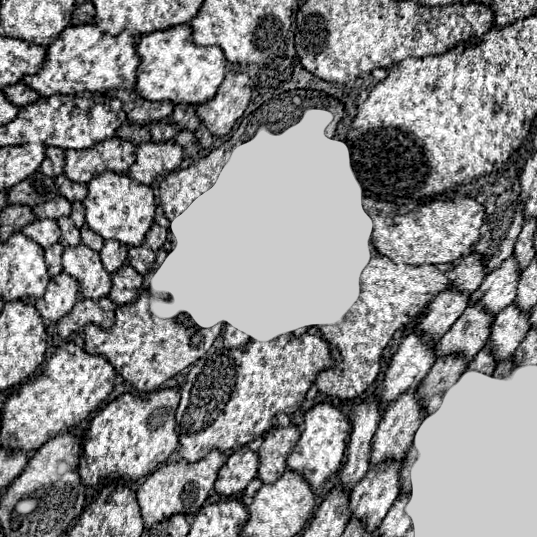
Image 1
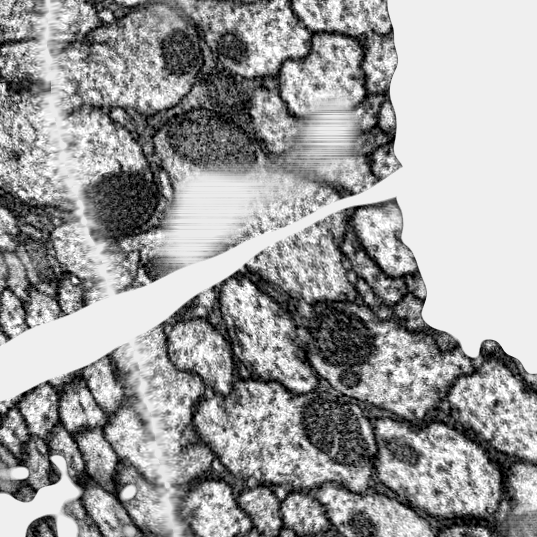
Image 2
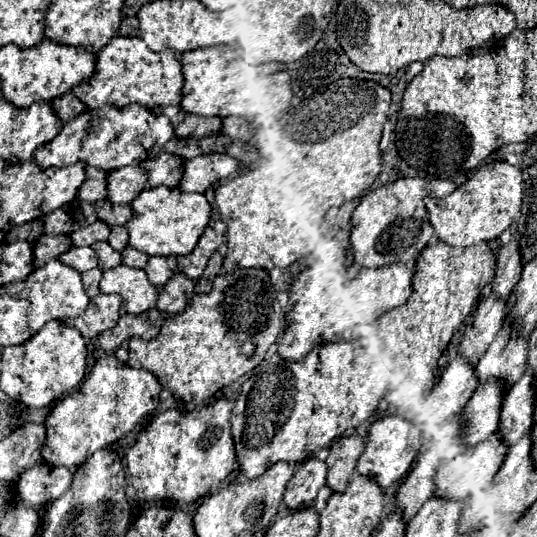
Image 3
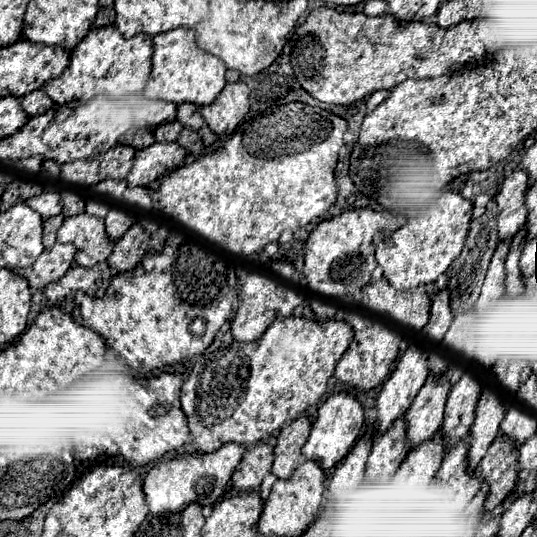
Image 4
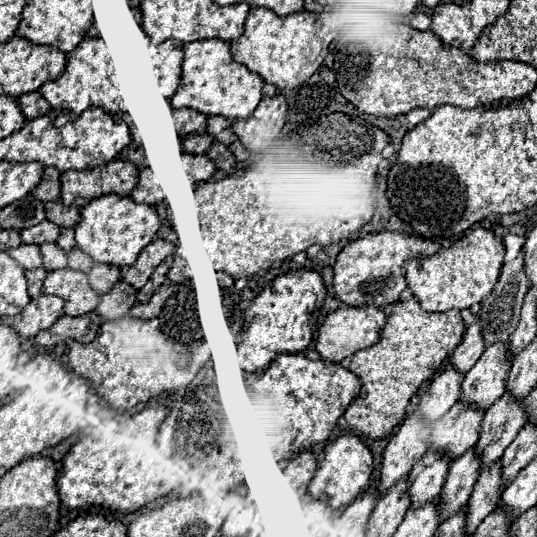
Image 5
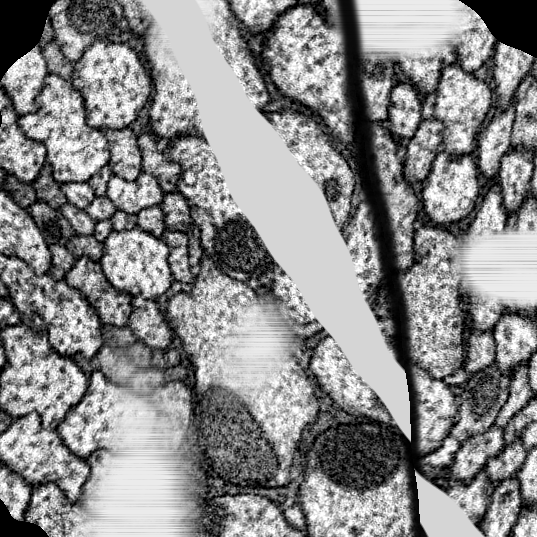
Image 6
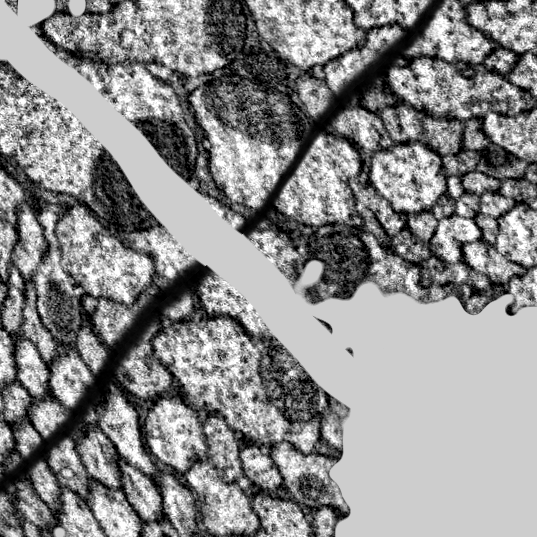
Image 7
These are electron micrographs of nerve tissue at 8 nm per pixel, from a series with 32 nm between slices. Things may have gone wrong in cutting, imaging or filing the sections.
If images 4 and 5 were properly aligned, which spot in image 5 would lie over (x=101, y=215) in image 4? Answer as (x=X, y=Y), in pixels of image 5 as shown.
(x=84, y=271)

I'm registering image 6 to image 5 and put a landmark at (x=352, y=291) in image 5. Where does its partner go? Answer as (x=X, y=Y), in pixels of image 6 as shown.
(x=386, y=328)

